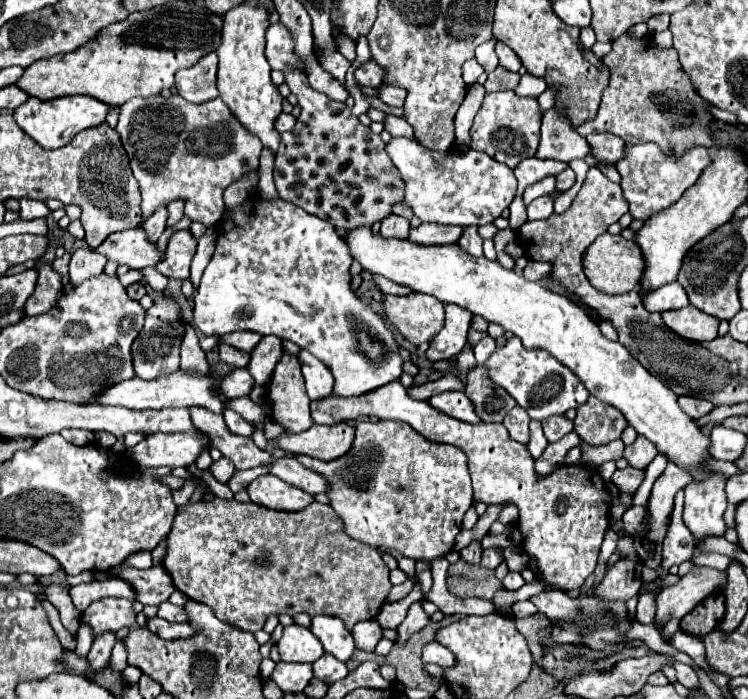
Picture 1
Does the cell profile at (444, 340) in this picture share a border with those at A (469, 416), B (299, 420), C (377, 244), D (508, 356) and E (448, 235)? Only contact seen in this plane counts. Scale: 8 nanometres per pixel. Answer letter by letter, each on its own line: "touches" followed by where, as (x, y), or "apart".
A: apart
B: apart
C: touches (459, 307)
D: apart
E: apart

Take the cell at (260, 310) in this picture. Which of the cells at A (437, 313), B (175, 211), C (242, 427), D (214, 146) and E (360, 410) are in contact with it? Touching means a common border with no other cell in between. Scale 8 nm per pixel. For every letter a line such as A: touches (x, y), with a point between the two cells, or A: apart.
A: touches (388, 321)
B: apart
C: apart
D: touches (220, 215)
E: touches (366, 393)

